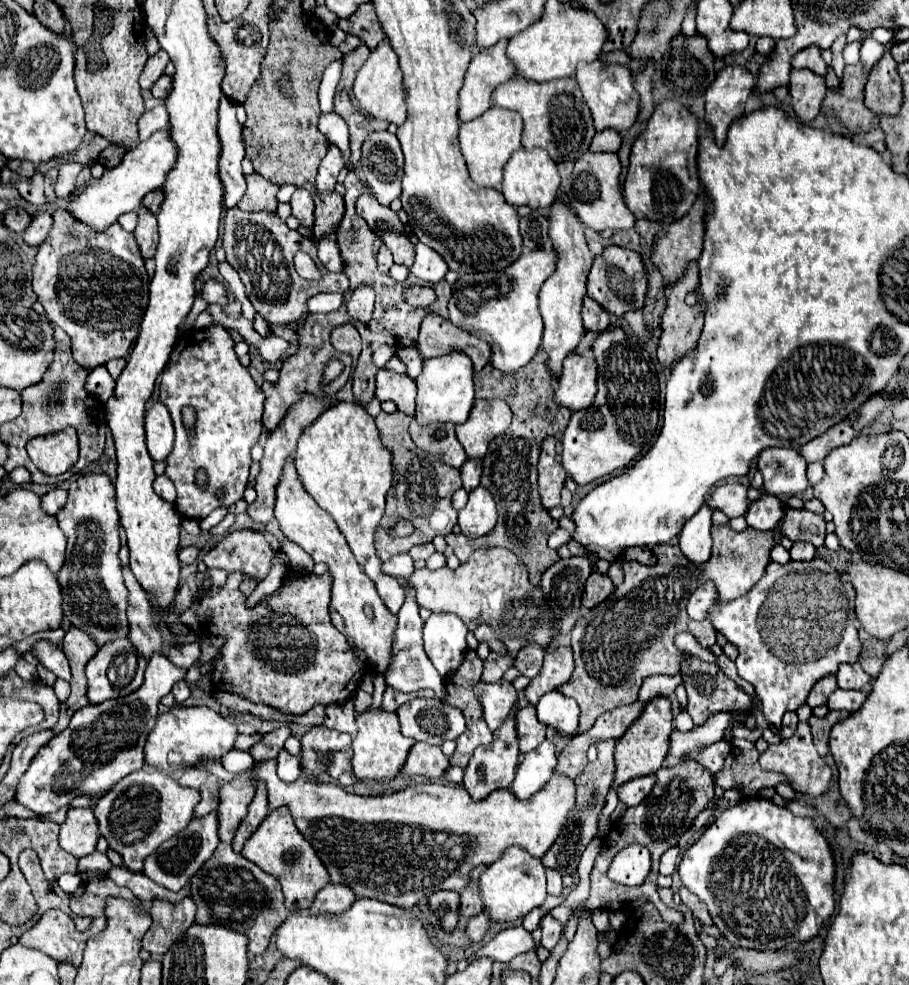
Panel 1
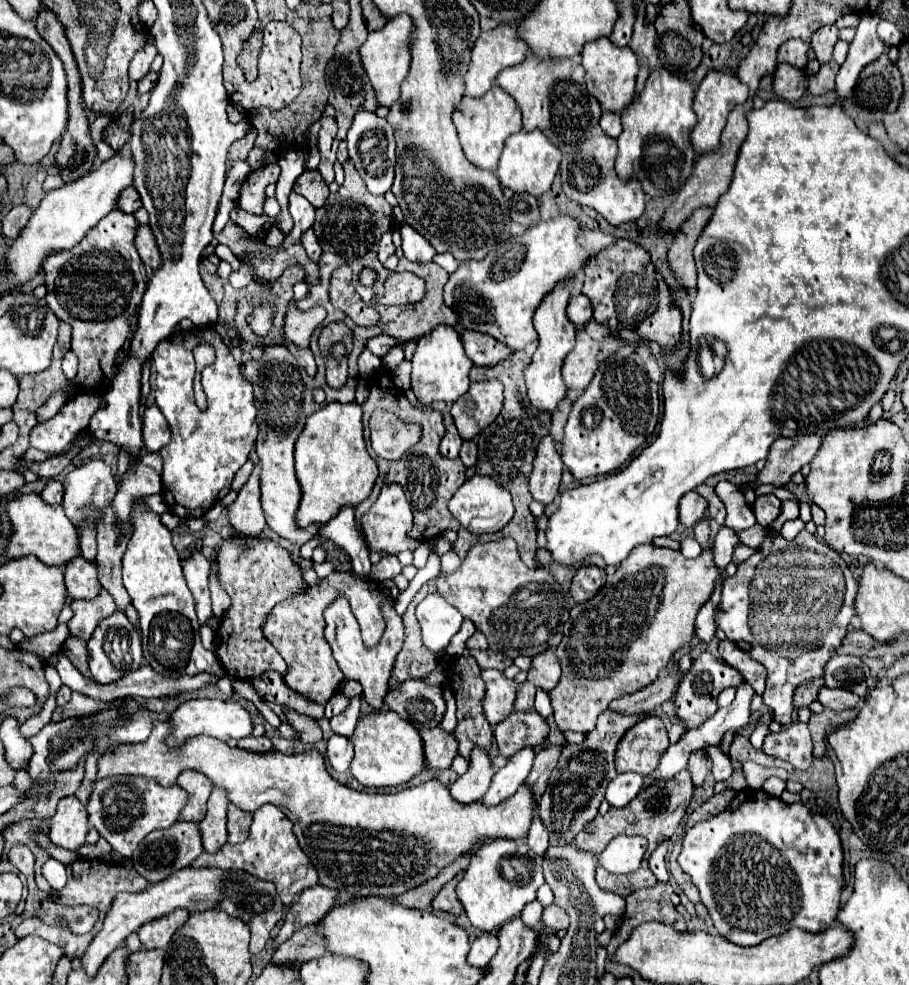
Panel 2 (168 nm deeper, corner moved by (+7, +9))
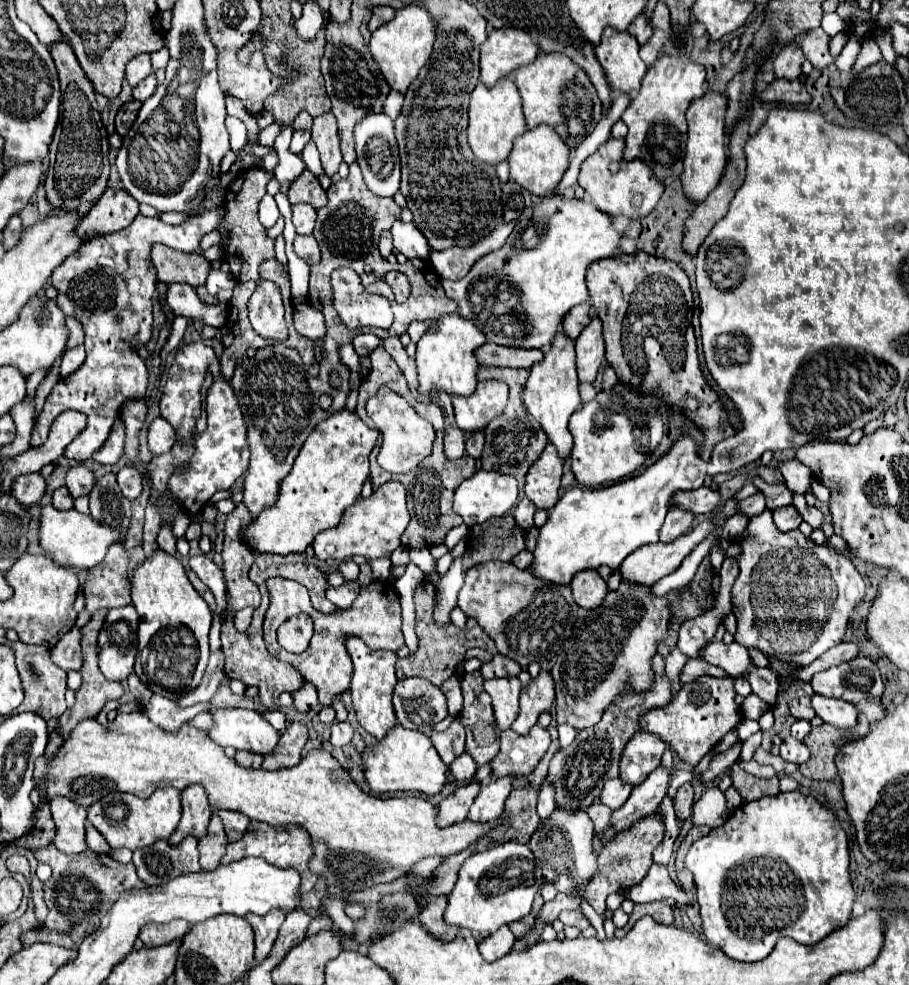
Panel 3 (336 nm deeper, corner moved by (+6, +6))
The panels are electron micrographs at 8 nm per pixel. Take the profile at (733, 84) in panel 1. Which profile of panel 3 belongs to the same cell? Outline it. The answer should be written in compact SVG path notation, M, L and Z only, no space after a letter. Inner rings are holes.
M706 92L702 98L692 100L686 120L688 120L688 144L686 144L686 158L684 158L684 172L680 176L684 192L696 204L702 202L710 190L716 188L724 174L726 166L726 152L724 152L724 118L728 110L726 94Z

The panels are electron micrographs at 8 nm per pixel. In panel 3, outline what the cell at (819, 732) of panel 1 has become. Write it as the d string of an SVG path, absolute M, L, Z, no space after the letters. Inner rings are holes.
M864 714L858 716L856 726L852 726L850 730L836 728L826 722L822 726L812 728L810 734L804 738L804 744L810 748L812 756L806 764L800 766L800 772L810 780L834 780L838 776L836 766L834 766L834 756L838 748L844 742L866 736L868 730L870 730L870 724Z

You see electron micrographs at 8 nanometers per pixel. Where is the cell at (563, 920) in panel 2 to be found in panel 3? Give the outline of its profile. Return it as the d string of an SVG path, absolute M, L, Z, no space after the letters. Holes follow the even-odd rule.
M564 910L558 920L564 924L564 926L574 926L578 930L584 930L590 926L590 922L584 918L584 914L580 910Z

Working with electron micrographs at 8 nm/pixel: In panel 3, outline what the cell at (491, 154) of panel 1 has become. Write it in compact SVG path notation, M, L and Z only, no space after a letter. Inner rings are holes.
M502 78L492 88L486 88L484 84L476 84L476 88L470 94L466 132L468 132L468 144L480 162L494 166L508 158L514 138L526 132L520 94L512 78Z

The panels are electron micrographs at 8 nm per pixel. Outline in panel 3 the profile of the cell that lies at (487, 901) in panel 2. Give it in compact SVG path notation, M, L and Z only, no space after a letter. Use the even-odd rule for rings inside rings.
M506 842L496 844L484 852L472 854L460 868L458 882L448 896L444 914L446 924L456 924L478 932L480 936L494 934L500 926L524 918L532 910L534 896L542 888L542 870L526 844Z

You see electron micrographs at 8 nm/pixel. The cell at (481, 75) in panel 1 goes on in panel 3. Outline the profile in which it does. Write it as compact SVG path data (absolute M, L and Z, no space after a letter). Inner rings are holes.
M510 26L492 30L480 46L480 82L494 86L500 78L514 72L518 66L534 62L540 48L522 30Z

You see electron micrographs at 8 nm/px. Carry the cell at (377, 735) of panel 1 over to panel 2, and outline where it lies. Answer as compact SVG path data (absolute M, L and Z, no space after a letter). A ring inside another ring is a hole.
M383 707L377 713L361 717L351 737L355 745L355 757L351 761L351 773L363 787L395 787L409 783L425 769L425 751L419 731L405 723L395 711Z

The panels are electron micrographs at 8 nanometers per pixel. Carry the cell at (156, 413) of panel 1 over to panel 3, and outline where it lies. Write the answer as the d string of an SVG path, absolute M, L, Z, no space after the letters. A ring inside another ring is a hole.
M154 418L154 422L148 428L148 446L152 454L162 454L168 452L176 442L176 432L174 428L162 418Z

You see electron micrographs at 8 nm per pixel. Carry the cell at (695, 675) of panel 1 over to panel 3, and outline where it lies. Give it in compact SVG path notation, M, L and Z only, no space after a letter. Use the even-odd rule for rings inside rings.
M698 678L698 682L684 684L668 706L644 714L640 718L640 726L642 730L660 736L682 760L686 760L690 766L696 766L700 758L710 752L722 740L722 736L736 728L740 722L742 712L736 706L734 696L734 678Z

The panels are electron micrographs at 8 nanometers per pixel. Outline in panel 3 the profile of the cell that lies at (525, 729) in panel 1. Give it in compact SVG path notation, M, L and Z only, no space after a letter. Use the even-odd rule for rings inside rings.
M536 724L530 734L520 736L514 734L510 728L500 734L500 752L492 760L494 776L506 774L528 774L536 768L538 760L550 746L550 734L546 728Z

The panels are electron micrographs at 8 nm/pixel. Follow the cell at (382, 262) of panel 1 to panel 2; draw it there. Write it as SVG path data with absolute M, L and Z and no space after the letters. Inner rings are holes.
M385 233L381 237L381 245L379 245L379 261L385 263L393 253L395 253L395 245L391 241L391 233Z

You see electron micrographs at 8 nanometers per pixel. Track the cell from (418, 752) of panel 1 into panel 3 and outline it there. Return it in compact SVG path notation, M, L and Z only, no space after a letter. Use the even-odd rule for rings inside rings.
M454 720L452 726L444 732L432 732L430 740L432 746L436 748L436 752L440 754L442 762L446 766L450 766L454 762L456 756L460 756L464 752L464 728L460 724L460 720Z

